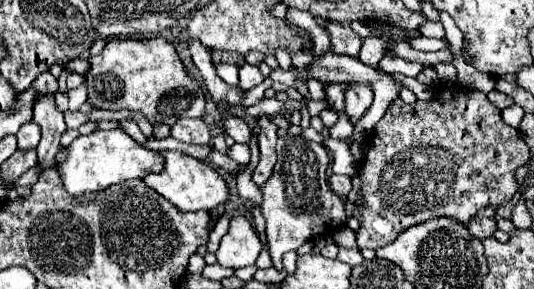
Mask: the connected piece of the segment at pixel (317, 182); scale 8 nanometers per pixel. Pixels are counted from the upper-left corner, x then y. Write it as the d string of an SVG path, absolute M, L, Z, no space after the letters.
M287 134L277 142L277 164L273 176L259 186L263 192L261 212L267 220L267 242L273 268L283 270L283 254L297 250L303 242L319 234L341 228L347 220L345 204L327 184L329 154L323 144L309 142L301 134Z

